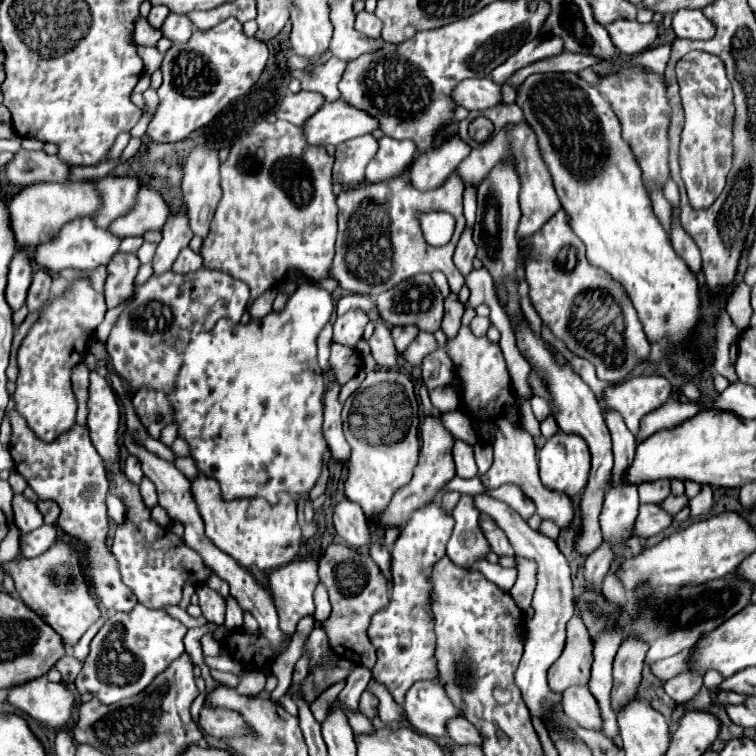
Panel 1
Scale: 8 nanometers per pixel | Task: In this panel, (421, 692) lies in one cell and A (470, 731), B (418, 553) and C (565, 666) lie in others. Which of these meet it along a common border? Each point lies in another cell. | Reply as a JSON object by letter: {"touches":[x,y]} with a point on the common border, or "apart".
{"A":{"touches":[447,723]},"B":{"touches":[413,684]},"C":"apart"}

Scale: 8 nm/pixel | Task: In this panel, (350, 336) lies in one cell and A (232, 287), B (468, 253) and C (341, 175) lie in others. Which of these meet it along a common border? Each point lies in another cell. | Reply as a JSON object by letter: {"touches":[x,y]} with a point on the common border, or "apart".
{"A":"apart","B":"apart","C":"apart"}

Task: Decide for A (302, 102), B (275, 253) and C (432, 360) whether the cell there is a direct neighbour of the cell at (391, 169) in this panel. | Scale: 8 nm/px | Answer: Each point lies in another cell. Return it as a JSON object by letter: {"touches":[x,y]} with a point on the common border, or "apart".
{"A":"apart","B":"apart","C":"apart"}

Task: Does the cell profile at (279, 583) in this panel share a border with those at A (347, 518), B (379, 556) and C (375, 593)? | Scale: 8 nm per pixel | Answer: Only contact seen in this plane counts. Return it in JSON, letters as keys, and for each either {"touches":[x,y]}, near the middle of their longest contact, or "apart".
{"A":"apart","B":"apart","C":{"touches":[316,569]}}

